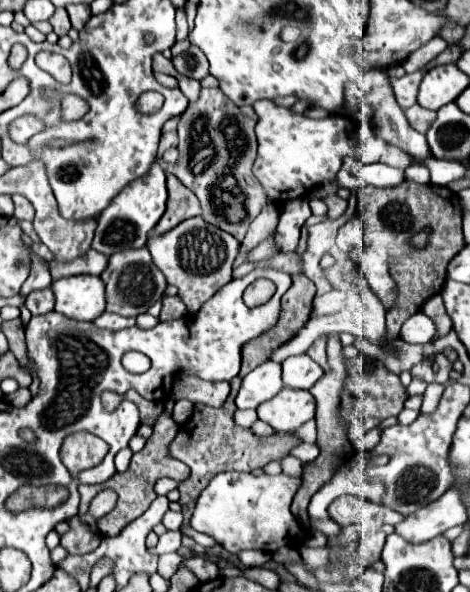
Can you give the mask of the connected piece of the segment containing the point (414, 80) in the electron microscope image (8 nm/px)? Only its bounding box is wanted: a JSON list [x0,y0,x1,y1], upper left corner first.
[391,70,427,110]

